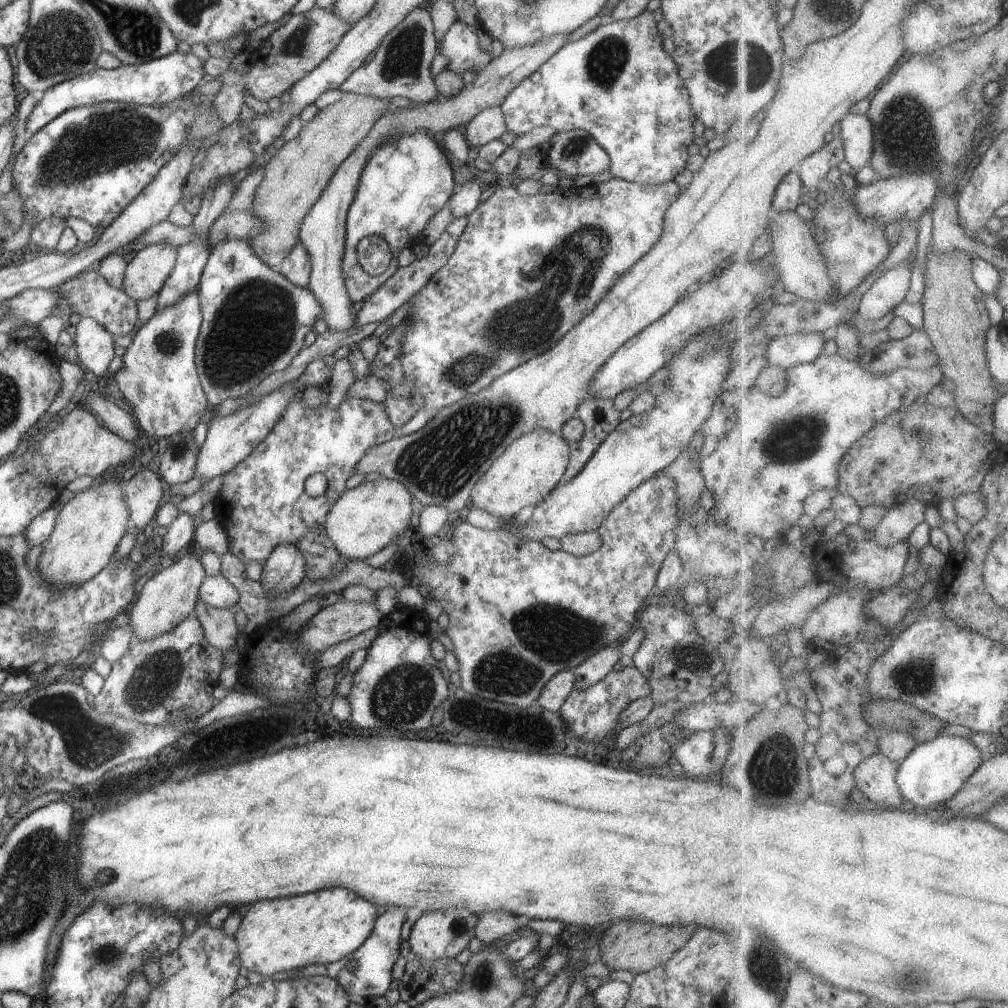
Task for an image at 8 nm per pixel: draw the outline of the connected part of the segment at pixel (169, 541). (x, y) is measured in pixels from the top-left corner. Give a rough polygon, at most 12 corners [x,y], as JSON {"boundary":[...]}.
{"boundary":[[179,514],[163,537],[161,554],[179,556],[191,546],[196,522]]}

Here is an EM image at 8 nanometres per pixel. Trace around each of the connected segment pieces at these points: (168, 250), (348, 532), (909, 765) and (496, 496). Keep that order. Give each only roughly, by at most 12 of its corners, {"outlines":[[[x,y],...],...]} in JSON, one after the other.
{"outlines":[[[156,243],[128,259],[122,290],[136,302],[155,298],[179,247]],[[381,477],[346,489],[325,531],[350,561],[411,526],[413,496]],[[940,735],[902,762],[916,806],[941,808],[985,762],[970,737]],[[543,428],[480,476],[474,508],[506,520],[562,480],[571,448]]]}

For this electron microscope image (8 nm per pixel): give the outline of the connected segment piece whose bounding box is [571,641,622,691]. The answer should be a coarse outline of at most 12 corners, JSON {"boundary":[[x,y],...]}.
{"boundary":[[622,644],[608,645],[571,671],[582,691],[601,681],[622,656]]}

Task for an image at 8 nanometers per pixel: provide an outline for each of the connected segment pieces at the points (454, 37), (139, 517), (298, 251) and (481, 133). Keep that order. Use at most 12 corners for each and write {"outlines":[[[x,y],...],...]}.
{"outlines":[[[457,20],[438,41],[460,75],[492,60],[475,27]],[[140,469],[124,483],[132,529],[142,530],[160,509],[163,480]],[[300,241],[273,269],[308,287],[311,258]],[[490,107],[467,122],[463,135],[472,146],[507,131],[501,108]]]}

